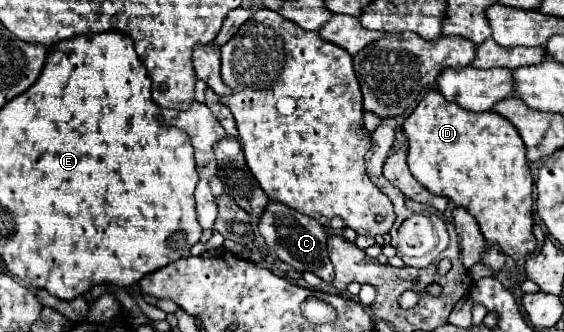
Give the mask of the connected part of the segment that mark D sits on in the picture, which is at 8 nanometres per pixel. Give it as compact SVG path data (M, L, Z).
M431 90L417 104L417 108L405 118L403 132L407 136L407 164L411 174L433 194L447 196L455 206L467 208L479 222L481 234L489 244L499 244L501 250L511 258L531 254L537 246L533 236L533 178L525 160L525 146L519 132L493 110L471 112L461 106L447 102L443 94Z

